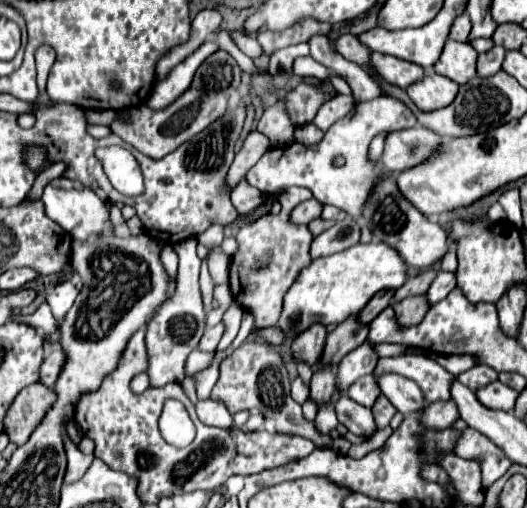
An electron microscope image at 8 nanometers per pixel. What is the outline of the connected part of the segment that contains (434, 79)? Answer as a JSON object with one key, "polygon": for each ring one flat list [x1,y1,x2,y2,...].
{"polygon":[[426,74,420,82,414,82,406,88,406,94,416,104,420,112,434,112,446,108,458,92,458,84,442,78,438,74]]}

